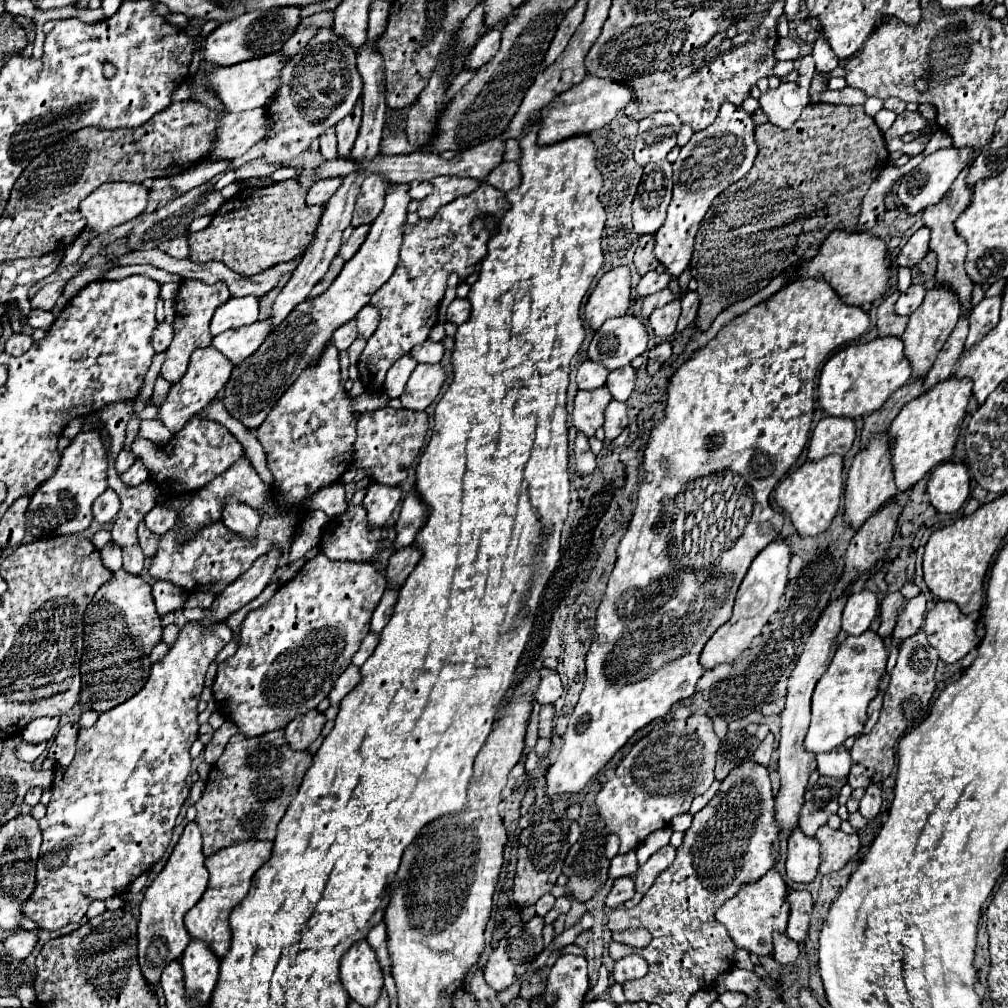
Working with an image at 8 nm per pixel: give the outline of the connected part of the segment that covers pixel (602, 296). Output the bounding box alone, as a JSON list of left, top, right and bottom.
[584,267,630,331]

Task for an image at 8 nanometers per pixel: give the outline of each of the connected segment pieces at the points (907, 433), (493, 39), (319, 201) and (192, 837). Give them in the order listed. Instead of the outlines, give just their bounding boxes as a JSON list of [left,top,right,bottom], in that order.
[[888,377,972,491],[464,29,500,69],[306,177,342,205],[138,823,208,991]]

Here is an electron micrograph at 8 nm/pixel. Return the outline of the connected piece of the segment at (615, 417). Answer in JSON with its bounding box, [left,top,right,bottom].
[604,401,628,441]

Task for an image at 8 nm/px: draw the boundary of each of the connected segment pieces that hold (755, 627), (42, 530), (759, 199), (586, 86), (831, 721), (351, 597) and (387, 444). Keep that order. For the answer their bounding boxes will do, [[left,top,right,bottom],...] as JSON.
[[700,539,790,669],[26,431,108,539],[690,103,888,331],[530,75,632,145],[804,631,888,753],[212,551,386,737],[354,407,428,485]]

